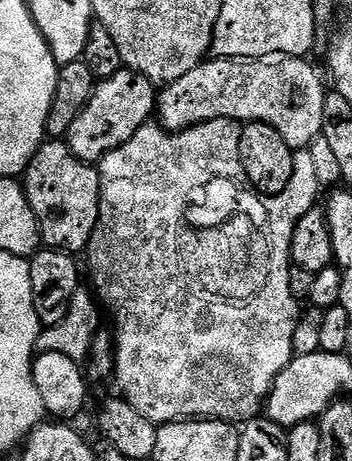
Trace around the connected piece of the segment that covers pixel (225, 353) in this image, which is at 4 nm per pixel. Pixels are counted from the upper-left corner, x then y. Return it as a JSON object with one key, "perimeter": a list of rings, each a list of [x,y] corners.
{"perimeter":[[[211,119],[207,123],[199,123],[190,129],[182,129],[180,133],[171,133],[168,129],[161,128],[160,124],[150,123],[139,127],[139,131],[135,131],[135,135],[131,135],[131,139],[127,139],[127,143],[123,143],[123,147],[115,147],[115,151],[111,151],[99,163],[99,172],[101,175],[101,202],[99,203],[99,219],[95,223],[95,231],[89,240],[87,256],[89,256],[89,273],[93,276],[92,288],[95,290],[95,296],[102,306],[113,316],[113,329],[115,334],[115,352],[113,355],[113,363],[115,366],[115,378],[117,377],[117,385],[123,394],[127,403],[131,403],[131,407],[135,407],[135,411],[139,411],[139,415],[151,419],[156,426],[165,425],[169,421],[187,421],[190,419],[212,419],[214,421],[228,421],[230,423],[244,423],[260,414],[269,395],[269,388],[273,386],[273,381],[279,375],[279,371],[283,371],[283,367],[287,367],[287,363],[292,361],[295,354],[293,344],[295,343],[295,329],[299,320],[299,312],[297,306],[299,301],[293,297],[291,291],[291,239],[295,235],[295,227],[299,223],[299,219],[303,219],[303,215],[307,211],[311,211],[318,204],[317,192],[322,192],[323,186],[319,183],[319,178],[315,175],[315,166],[311,160],[309,152],[305,151],[299,157],[299,175],[295,175],[291,179],[289,189],[297,192],[297,197],[301,201],[297,201],[293,205],[293,209],[285,209],[284,200],[281,197],[264,197],[253,188],[253,184],[247,179],[247,175],[243,171],[243,163],[239,159],[239,135],[241,134],[242,122],[232,121],[231,119]]]}

